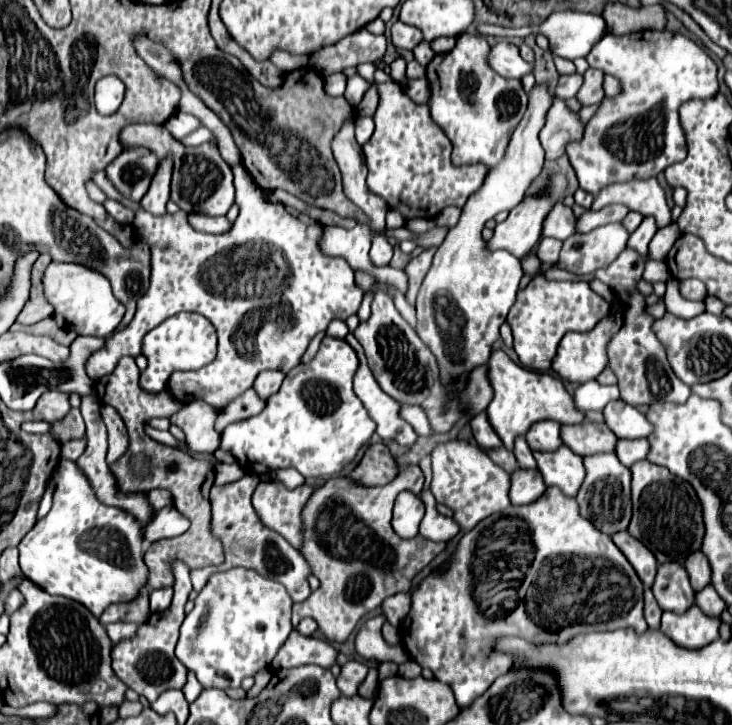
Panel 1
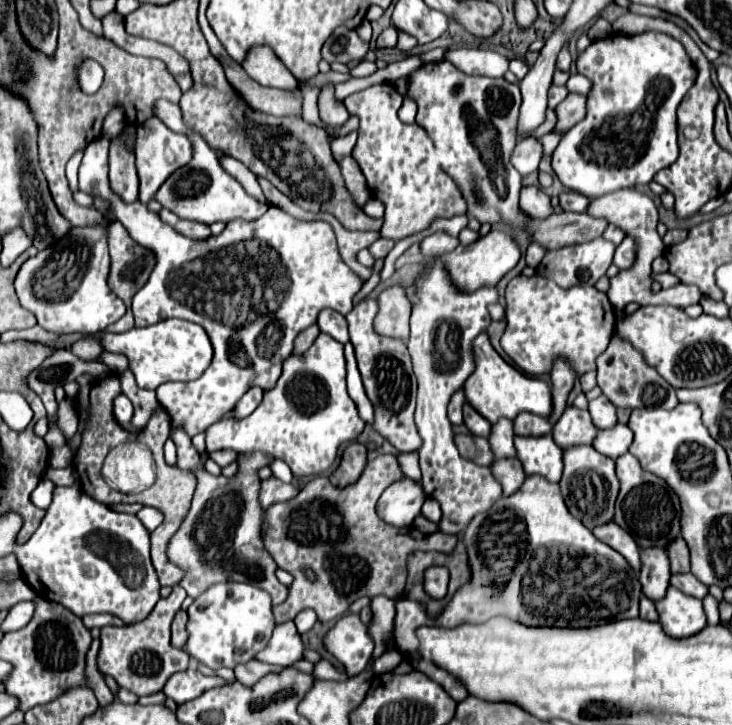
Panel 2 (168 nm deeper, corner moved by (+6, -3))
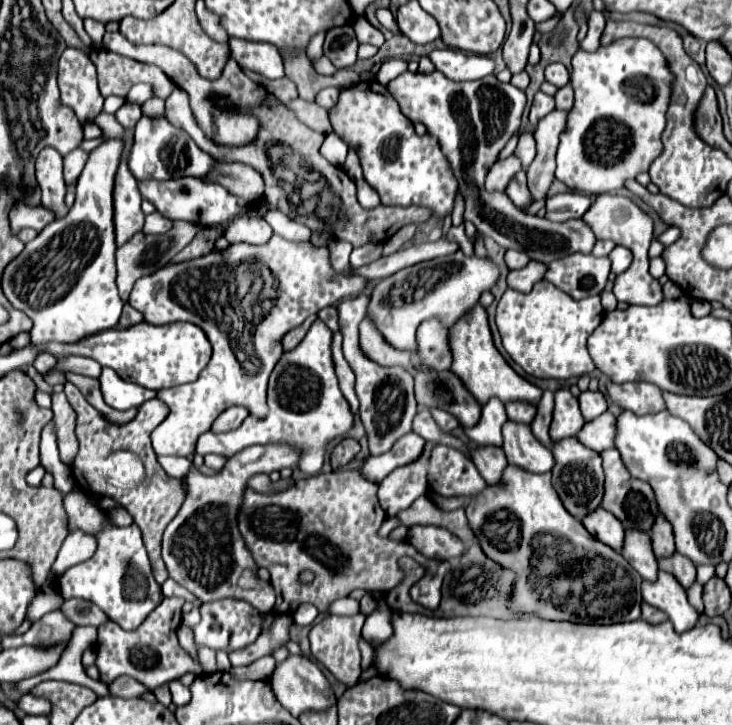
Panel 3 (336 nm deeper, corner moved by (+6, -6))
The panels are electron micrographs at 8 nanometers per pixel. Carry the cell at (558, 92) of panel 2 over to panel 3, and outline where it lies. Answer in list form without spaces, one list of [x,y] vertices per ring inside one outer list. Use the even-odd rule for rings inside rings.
[[[537,92],[535,94],[535,100],[533,100],[533,106],[531,106],[531,112],[529,112],[529,122],[535,126],[543,116],[547,116],[551,110],[555,108],[555,100],[553,96],[547,96],[543,92]]]

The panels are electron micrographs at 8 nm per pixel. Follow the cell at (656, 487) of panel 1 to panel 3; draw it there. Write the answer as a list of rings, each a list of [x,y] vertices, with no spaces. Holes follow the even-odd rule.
[[[609,448],[607,452],[601,452],[599,456],[603,460],[603,472],[605,472],[605,492],[603,492],[603,504],[601,506],[605,510],[609,510],[623,524],[623,528],[637,528],[637,530],[649,532],[657,514],[659,514],[651,486],[645,484],[643,480],[633,478],[627,472],[627,468],[623,466],[621,456],[615,448]]]

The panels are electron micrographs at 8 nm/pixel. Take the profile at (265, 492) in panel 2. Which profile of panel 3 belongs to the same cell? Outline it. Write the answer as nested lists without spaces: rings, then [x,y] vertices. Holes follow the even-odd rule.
[[[259,474],[259,476],[253,476],[249,486],[257,492],[271,492],[271,480],[267,474]]]

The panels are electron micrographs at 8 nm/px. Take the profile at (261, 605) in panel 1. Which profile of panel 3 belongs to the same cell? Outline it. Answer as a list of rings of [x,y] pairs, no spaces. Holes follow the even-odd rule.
[[[217,600],[217,602],[207,602],[201,606],[201,622],[193,628],[195,640],[203,646],[209,646],[213,650],[225,650],[233,652],[239,648],[245,648],[247,644],[255,642],[257,636],[261,634],[261,614],[247,602],[243,600]]]

